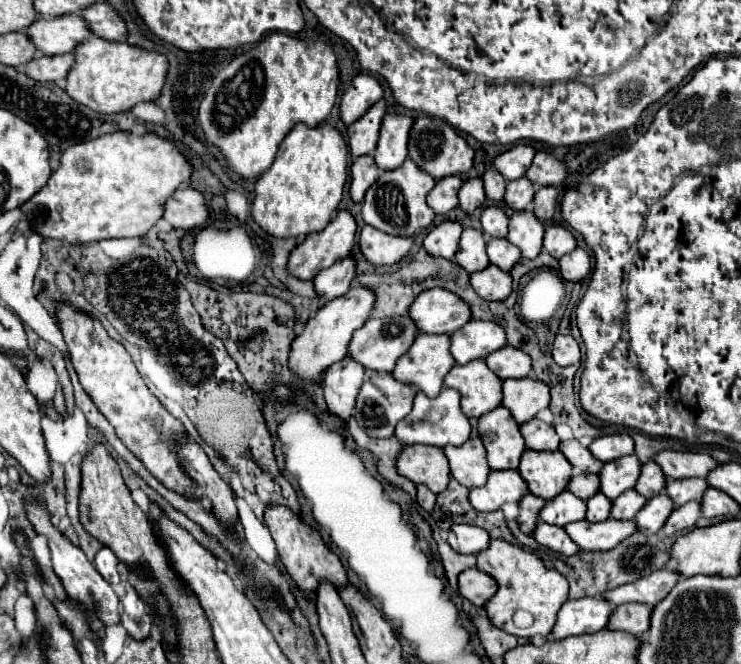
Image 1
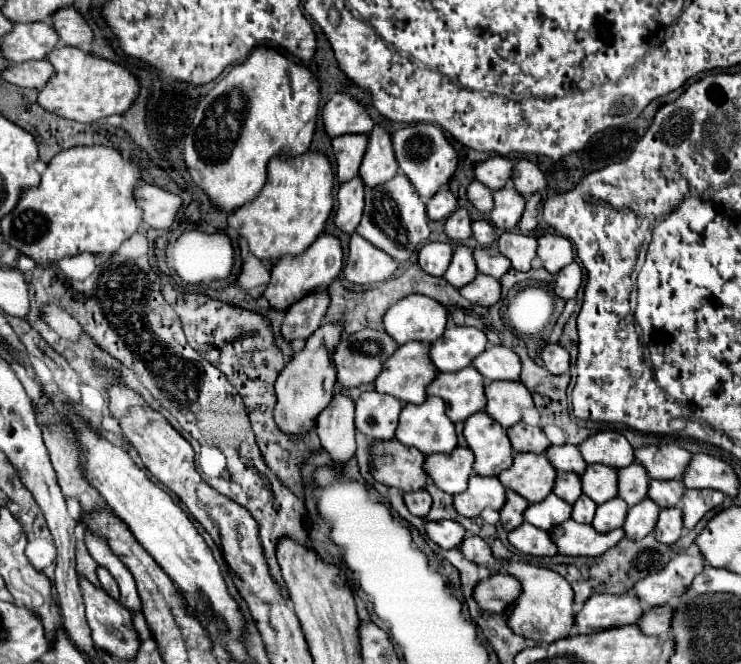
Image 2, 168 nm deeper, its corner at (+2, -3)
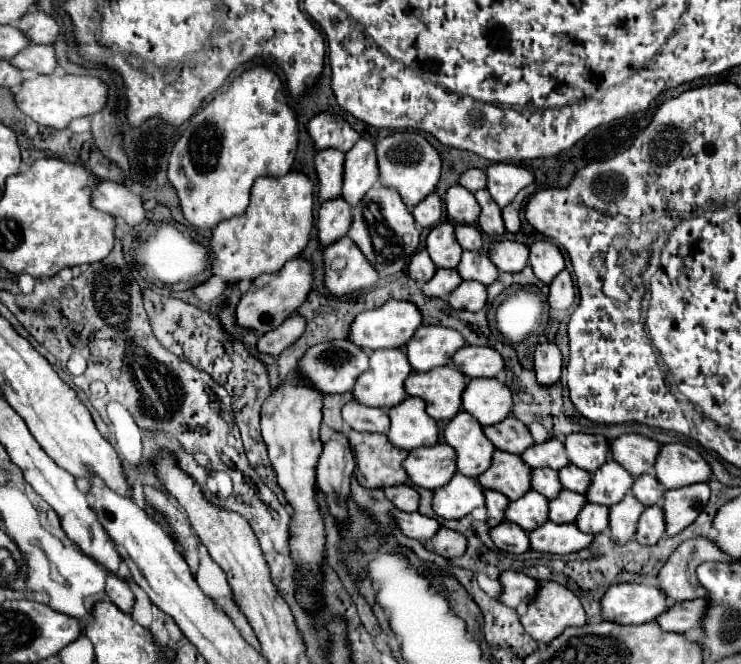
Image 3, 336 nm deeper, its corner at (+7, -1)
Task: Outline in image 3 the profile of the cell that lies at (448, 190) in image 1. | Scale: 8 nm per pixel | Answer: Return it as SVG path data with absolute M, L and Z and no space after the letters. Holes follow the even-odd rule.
M431 192L421 204L417 204L411 210L415 222L421 228L433 228L433 226L437 226L439 220L441 220L441 212L443 212L443 200L439 198L437 192Z

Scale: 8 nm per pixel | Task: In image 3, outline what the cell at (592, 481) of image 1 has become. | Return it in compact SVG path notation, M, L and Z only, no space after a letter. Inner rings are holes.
M533 468L531 470L531 490L553 500L553 496L557 496L557 490L561 490L561 484L557 484L557 470Z

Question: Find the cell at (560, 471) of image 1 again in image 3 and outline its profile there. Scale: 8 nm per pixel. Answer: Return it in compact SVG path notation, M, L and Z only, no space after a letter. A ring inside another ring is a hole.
M495 450L491 466L479 476L479 482L483 488L497 490L509 500L517 500L529 490L529 472L531 468L519 460L519 456Z

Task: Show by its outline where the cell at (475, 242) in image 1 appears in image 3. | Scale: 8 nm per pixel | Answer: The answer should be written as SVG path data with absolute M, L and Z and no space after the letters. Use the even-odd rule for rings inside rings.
M441 268L435 272L435 276L421 284L421 292L427 296L427 298L447 298L449 292L453 292L459 284L461 284L461 276L457 276L457 270L453 268Z

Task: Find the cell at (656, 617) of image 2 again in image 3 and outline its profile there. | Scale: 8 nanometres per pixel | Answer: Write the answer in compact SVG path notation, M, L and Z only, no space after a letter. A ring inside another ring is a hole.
M705 598L699 600L689 600L689 602L677 602L675 608L669 608L665 616L659 616L661 628L667 632L687 632L691 628L699 628L705 612L707 612L709 602Z

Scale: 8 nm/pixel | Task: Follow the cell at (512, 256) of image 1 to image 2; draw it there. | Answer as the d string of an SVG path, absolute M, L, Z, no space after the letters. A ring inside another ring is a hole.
M496 246L476 248L474 258L476 258L478 272L482 272L482 274L502 278L510 270L510 260L500 250L496 250Z

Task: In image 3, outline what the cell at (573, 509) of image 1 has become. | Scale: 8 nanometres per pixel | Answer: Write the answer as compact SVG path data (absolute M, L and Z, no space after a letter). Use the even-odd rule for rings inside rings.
M525 492L519 500L511 502L505 510L505 518L519 524L525 532L541 526L547 522L547 504L545 496L539 496L539 492Z

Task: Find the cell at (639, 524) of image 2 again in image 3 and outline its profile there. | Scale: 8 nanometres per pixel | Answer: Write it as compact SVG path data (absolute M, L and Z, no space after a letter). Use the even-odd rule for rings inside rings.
M625 494L621 502L617 502L613 508L609 508L609 530L617 544L625 544L633 538L633 532L637 528L637 520L643 512L643 504L639 500L633 500L633 496Z

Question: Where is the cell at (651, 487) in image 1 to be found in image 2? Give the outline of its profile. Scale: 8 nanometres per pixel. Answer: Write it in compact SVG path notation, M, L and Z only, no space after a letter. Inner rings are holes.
M630 464L626 470L618 470L618 496L624 498L630 506L642 502L648 496L650 478L642 464Z

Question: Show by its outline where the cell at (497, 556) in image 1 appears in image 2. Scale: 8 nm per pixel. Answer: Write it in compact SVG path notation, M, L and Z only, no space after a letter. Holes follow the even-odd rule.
M478 536L464 538L460 550L474 564L486 564L486 566L490 566L490 568L494 568L498 572L506 572L506 574L514 576L520 582L522 592L520 592L520 596L516 598L514 606L510 608L510 612L506 616L506 622L508 622L510 630L514 630L514 634L520 634L524 638L530 638L530 640L536 640L536 642L544 642L544 644L552 644L552 642L568 636L570 628L574 626L572 624L574 622L574 610L572 610L574 592L572 592L572 588L570 588L570 584L566 582L564 576L560 576L554 570L542 568L542 566L496 558L492 554L490 546Z

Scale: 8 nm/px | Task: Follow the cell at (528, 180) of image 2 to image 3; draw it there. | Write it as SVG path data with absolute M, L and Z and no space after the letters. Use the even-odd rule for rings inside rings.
M491 164L487 168L487 190L501 208L507 206L517 196L517 192L531 182L531 172L517 164Z

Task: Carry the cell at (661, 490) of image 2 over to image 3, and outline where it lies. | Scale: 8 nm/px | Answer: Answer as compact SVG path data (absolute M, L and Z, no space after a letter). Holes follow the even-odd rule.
M645 474L639 476L633 486L631 486L631 494L643 504L643 506L655 506L661 502L663 496L663 488L661 484L657 484L657 478L653 474Z

